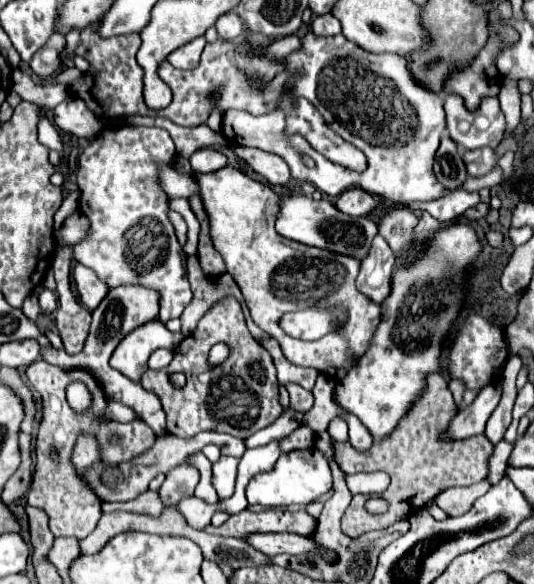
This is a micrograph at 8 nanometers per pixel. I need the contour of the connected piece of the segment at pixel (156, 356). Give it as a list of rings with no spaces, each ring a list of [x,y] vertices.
[[[159,349],[159,351],[153,351],[153,353],[151,353],[147,365],[149,365],[151,369],[163,369],[165,365],[171,363],[171,359],[173,359],[173,351],[169,351],[169,349]]]

